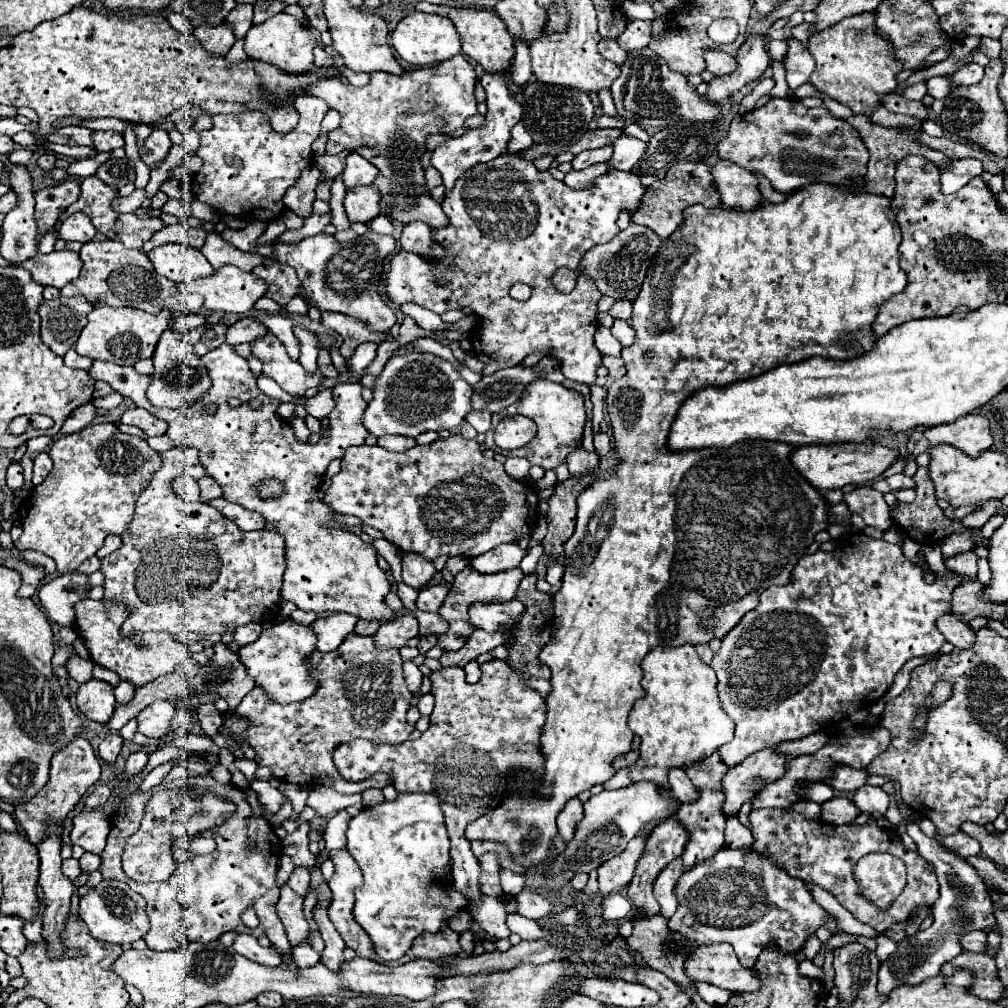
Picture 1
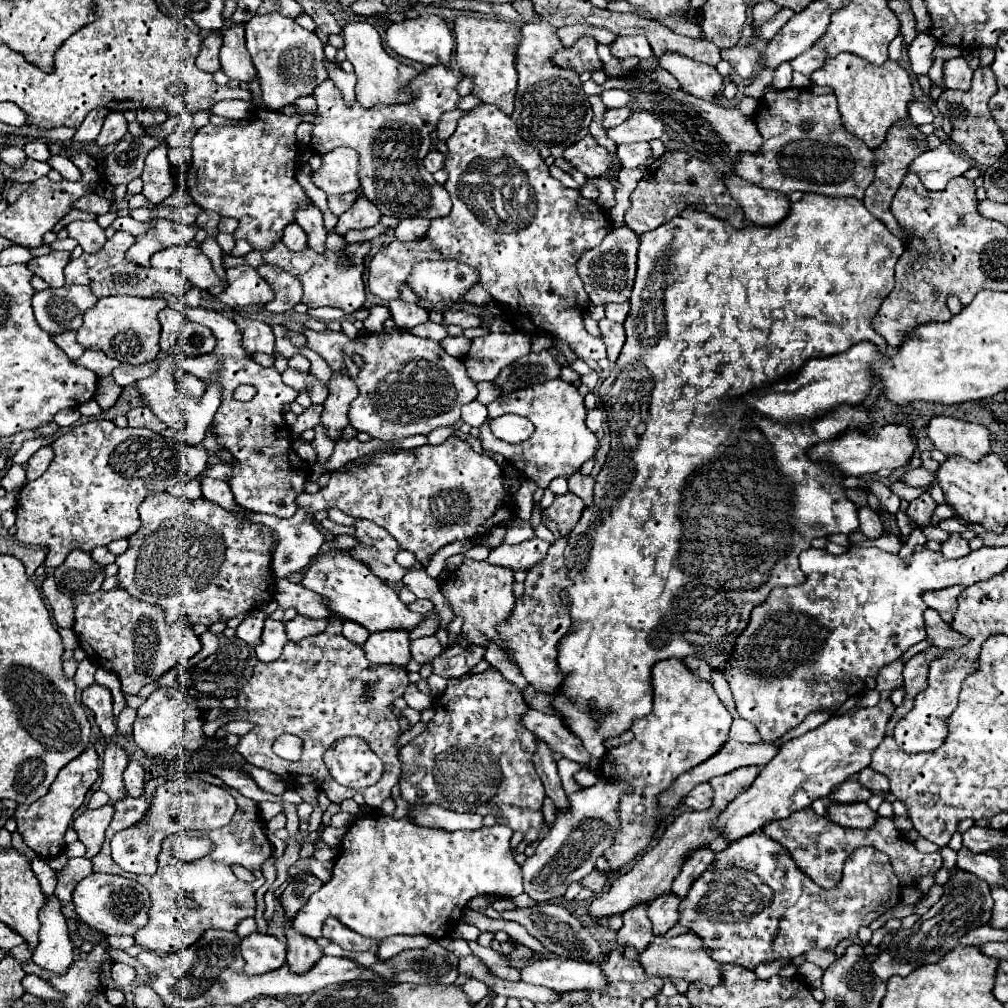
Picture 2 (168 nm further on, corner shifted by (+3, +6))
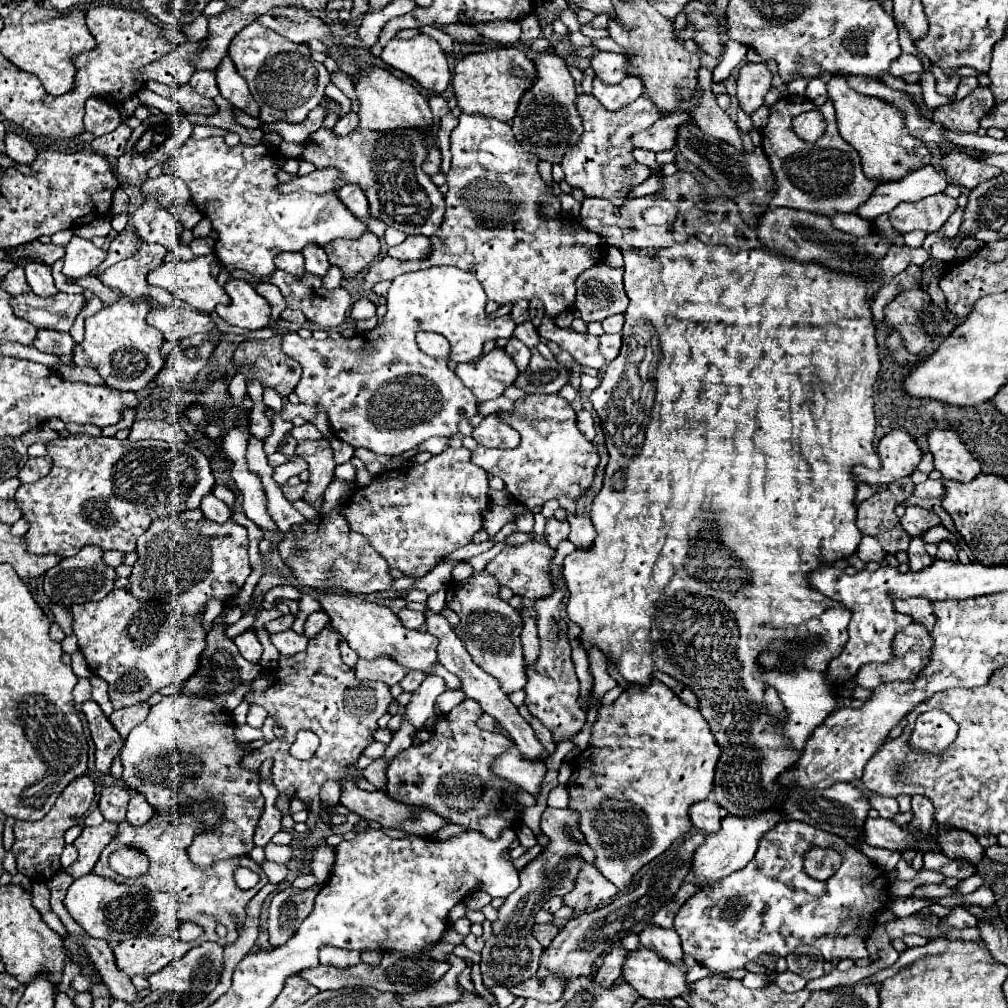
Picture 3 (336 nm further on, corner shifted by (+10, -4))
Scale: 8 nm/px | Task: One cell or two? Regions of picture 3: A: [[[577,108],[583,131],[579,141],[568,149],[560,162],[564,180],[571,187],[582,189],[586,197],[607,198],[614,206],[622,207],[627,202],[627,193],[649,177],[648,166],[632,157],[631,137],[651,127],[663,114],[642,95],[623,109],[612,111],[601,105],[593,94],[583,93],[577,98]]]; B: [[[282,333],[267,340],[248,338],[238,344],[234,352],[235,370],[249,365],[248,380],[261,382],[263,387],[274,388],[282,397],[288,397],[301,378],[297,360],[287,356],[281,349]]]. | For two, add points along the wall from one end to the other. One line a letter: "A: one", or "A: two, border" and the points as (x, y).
A: one
B: one

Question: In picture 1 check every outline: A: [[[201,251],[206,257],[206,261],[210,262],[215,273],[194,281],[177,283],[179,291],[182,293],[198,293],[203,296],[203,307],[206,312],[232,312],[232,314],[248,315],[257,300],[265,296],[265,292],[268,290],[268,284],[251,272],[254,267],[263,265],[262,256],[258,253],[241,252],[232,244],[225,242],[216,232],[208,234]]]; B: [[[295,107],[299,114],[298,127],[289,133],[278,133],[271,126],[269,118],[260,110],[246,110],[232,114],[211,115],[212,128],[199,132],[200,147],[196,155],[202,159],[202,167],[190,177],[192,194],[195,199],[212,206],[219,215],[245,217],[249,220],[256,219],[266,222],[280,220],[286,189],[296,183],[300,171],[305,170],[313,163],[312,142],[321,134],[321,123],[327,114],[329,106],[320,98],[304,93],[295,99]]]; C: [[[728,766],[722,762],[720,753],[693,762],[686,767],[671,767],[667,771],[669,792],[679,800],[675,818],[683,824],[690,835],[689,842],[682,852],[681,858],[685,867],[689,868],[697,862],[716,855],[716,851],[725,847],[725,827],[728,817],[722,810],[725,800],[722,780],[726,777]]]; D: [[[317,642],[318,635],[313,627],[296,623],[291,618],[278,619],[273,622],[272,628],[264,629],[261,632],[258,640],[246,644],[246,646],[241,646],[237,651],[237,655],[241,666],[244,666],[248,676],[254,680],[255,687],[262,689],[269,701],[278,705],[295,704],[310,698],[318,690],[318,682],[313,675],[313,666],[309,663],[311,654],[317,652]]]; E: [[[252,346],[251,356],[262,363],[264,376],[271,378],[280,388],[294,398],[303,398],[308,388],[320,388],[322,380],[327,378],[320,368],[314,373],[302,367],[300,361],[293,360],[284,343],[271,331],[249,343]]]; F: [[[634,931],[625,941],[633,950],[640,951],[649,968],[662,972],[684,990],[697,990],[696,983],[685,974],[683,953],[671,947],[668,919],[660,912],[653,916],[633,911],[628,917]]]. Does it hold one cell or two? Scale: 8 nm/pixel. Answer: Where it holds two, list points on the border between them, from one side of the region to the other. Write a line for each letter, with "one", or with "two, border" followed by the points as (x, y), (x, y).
A: two, border (215, 271), (227, 263), (250, 271)
B: one
C: two, border (684, 769), (685, 775), (696, 790), (696, 797), (690, 801), (679, 803)
D: one
E: one
F: one

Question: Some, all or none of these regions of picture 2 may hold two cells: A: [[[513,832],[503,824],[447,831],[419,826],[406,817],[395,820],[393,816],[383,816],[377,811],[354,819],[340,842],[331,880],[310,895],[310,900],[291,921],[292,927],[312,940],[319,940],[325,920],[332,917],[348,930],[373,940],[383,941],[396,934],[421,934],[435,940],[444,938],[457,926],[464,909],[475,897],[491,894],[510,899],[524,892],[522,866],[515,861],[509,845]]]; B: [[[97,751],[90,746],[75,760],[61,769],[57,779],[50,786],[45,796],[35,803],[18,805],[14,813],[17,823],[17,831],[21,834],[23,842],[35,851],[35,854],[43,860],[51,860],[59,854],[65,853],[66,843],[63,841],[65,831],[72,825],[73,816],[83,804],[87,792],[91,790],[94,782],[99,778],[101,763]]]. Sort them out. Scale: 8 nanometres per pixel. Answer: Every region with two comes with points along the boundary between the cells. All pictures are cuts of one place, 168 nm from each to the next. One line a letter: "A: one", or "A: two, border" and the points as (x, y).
A: one
B: one

